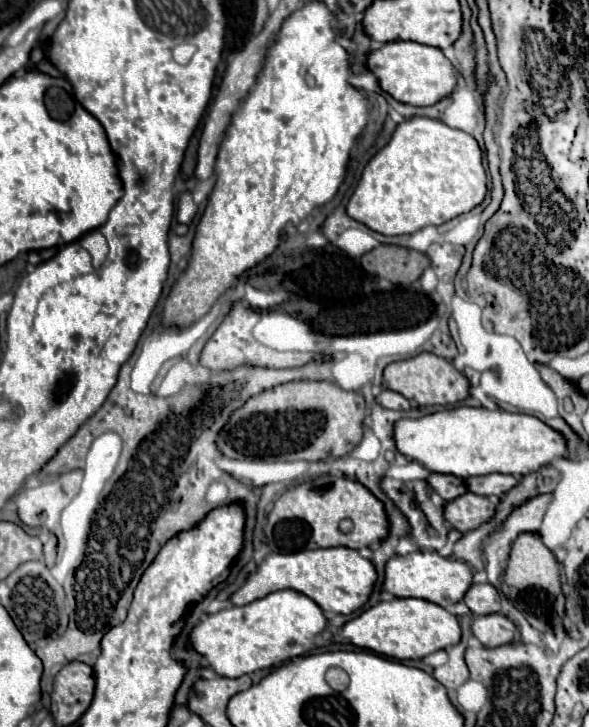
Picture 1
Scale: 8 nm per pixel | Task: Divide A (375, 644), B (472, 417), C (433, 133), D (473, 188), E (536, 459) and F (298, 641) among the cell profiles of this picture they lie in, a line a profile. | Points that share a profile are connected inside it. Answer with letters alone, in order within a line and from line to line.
A
B E
C D
F

